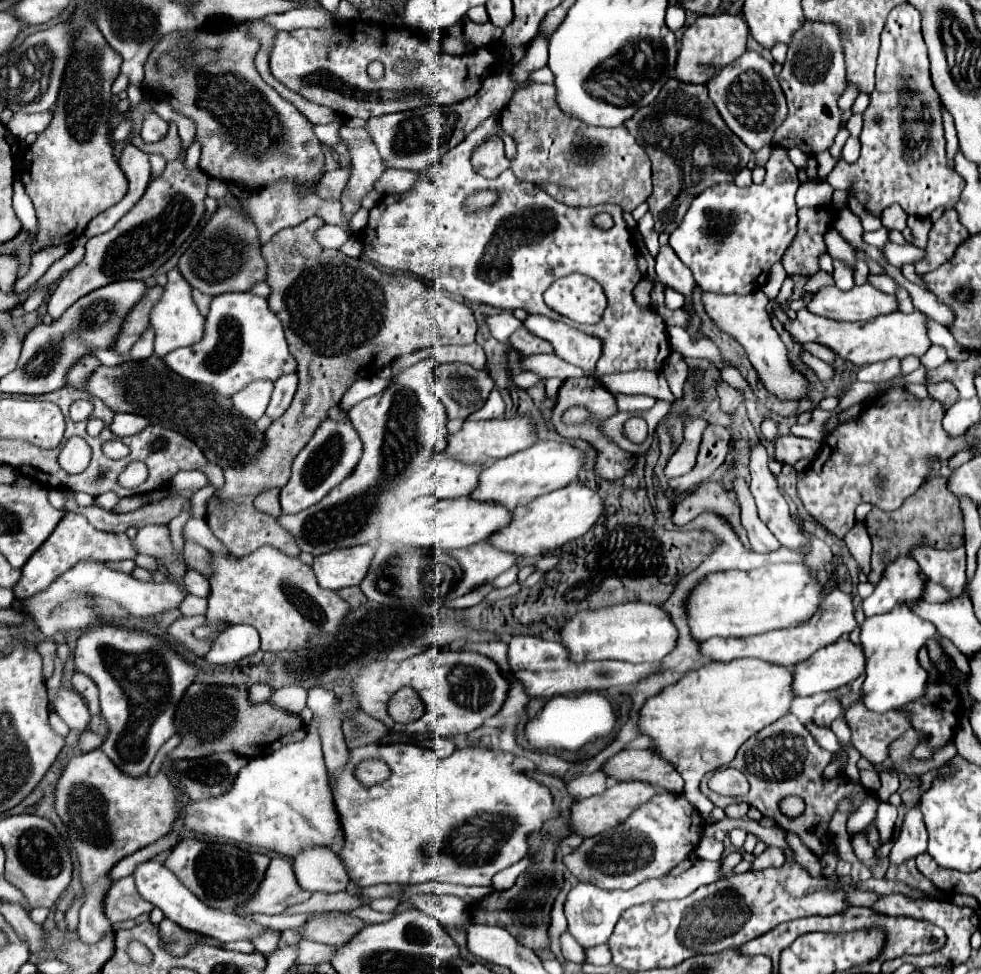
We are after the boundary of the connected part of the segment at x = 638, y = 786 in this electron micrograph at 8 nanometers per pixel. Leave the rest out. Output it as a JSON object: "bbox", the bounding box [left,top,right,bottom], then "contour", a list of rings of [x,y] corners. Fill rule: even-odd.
{"bbox":[570,781,654,837],"contour":[[[628,781],[628,783],[616,783],[614,787],[608,787],[604,793],[576,801],[570,807],[570,831],[578,833],[582,837],[594,837],[606,829],[612,829],[614,825],[622,823],[638,805],[646,803],[654,795],[654,787],[646,785],[642,781]]]}

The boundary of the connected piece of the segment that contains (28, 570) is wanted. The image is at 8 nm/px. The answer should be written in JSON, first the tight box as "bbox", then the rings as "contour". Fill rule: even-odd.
{"bbox":[12,511,136,599],"contour":[[[68,511],[66,517],[54,529],[54,533],[48,537],[48,541],[26,561],[26,565],[22,567],[22,577],[12,589],[16,599],[30,597],[40,589],[46,589],[46,585],[54,581],[54,577],[58,577],[62,571],[70,569],[74,563],[82,559],[120,561],[120,559],[134,559],[134,557],[136,557],[136,549],[126,533],[102,533],[94,529],[86,517]]]}

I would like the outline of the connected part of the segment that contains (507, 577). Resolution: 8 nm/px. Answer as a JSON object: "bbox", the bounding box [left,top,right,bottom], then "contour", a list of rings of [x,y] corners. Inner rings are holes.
{"bbox":[490,567,518,589],"contour":[[[512,567],[512,569],[506,570],[504,573],[496,577],[496,581],[492,581],[490,584],[494,589],[505,588],[517,581],[518,567]]]}

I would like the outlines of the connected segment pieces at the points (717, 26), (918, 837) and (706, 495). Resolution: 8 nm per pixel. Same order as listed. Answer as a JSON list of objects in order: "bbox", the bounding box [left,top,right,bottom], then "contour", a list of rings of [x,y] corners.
[{"bbox":[674,13,748,85],"contour":[[[730,13],[700,15],[690,27],[686,27],[680,39],[674,79],[682,83],[704,85],[718,69],[730,65],[736,57],[740,57],[746,51],[746,37],[748,37],[748,25],[738,15],[730,15]]]},{"bbox":[890,805,928,863],"contour":[[[912,805],[900,823],[898,837],[894,841],[894,847],[890,851],[890,863],[902,863],[908,857],[916,857],[926,851],[928,833],[922,819],[922,813],[918,805]]]},{"bbox":[672,481,750,549],"contour":[[[722,481],[700,483],[698,489],[690,491],[688,497],[674,507],[672,521],[676,525],[684,525],[684,523],[692,521],[702,511],[712,511],[720,519],[724,519],[736,531],[736,535],[742,541],[742,545],[746,549],[750,549],[750,541],[748,541],[746,529],[740,523],[740,509],[730,499],[730,493],[728,493],[728,489],[726,489],[726,485]]]}]

